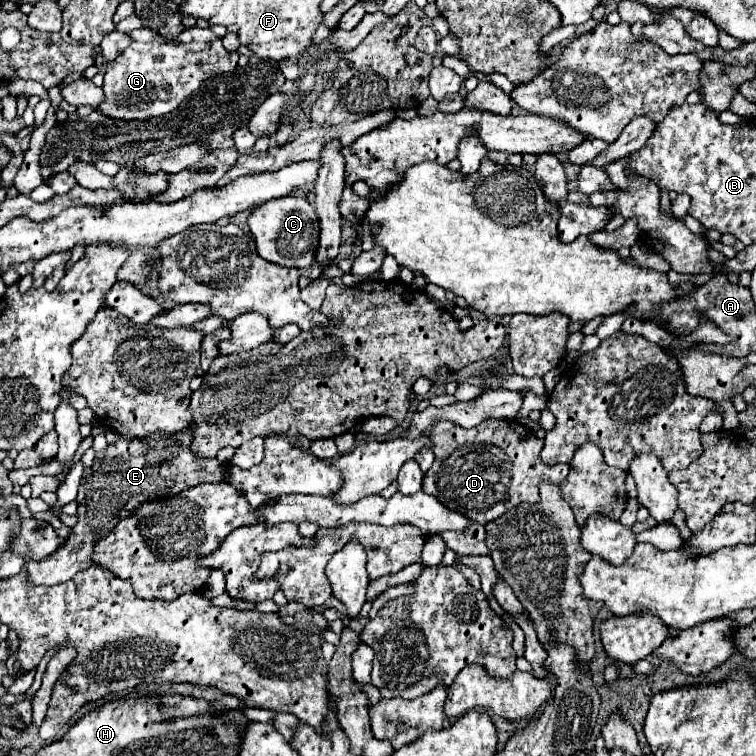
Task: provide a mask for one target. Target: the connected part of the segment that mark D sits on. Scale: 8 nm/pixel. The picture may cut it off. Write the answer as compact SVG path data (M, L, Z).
M439 421L433 427L433 443L437 449L433 467L423 477L423 491L441 501L447 509L469 517L469 521L485 525L519 503L537 503L539 481L563 481L569 463L553 467L543 465L539 453L543 439L519 421L483 421L473 429L465 429L451 421Z

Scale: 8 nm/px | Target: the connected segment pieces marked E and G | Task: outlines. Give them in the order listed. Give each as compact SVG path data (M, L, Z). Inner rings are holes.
M183 429L179 433L169 433L169 435L155 431L143 439L119 437L115 443L109 443L105 451L97 453L93 459L93 465L85 467L85 471L83 471L83 479L81 479L81 487L79 487L79 495L77 495L77 525L71 529L69 537L57 549L57 553L51 553L49 557L45 557L41 561L27 563L29 581L33 581L35 585L59 585L59 583L69 581L75 573L85 571L93 565L91 555L93 555L95 543L101 541L101 537L107 537L115 529L117 521L133 515L133 511L137 511L143 503L175 497L177 493L197 487L201 483L221 483L225 479L227 465L221 465L217 459L205 459L205 457L195 455L191 451L191 441L193 441L191 429Z
M185 29L179 39L165 43L165 41L151 41L151 43L131 43L115 61L107 65L105 73L105 83L103 83L103 93L105 99L99 103L99 111L105 113L105 117L111 119L123 119L123 121L145 121L153 117L161 117L165 113L175 111L181 101L185 101L191 93L195 93L201 83L209 77L231 73L237 69L237 53L225 51L221 39L211 31L211 29Z

